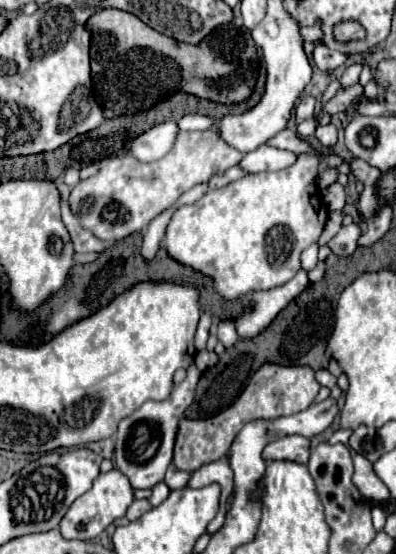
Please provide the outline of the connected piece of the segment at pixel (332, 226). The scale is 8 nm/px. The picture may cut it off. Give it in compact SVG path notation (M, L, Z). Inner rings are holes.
M335 211L335 213L329 213L329 221L325 225L325 231L323 235L319 237L319 245L327 245L331 241L331 237L335 237L335 233L339 231L341 227L341 219L343 219L343 211Z

